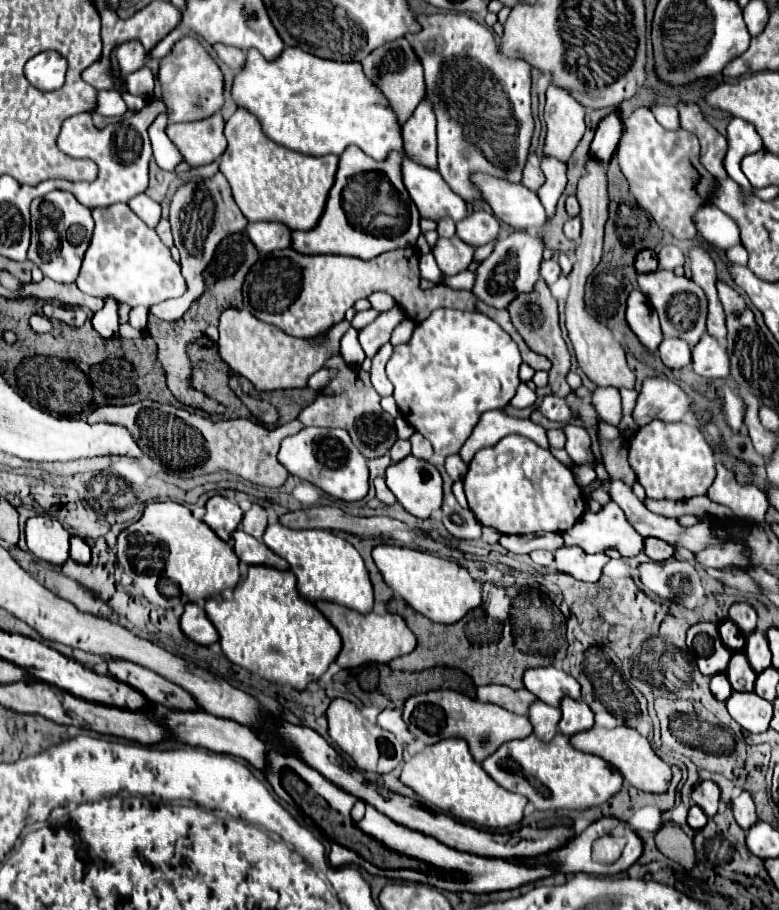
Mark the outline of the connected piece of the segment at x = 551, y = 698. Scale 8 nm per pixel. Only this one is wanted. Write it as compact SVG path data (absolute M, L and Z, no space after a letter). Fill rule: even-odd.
M555 667L527 669L523 675L523 685L539 701L549 703L551 707L559 707L559 701L563 697L579 699L579 683L571 675Z

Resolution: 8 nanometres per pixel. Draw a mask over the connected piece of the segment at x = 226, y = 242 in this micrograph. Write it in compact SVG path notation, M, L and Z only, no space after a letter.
M235 233L235 235L229 235L221 241L221 245L217 247L211 263L207 265L207 271L203 273L203 281L205 281L205 293L193 301L193 305L189 307L189 311L179 319L179 321L173 321L173 323L165 323L165 321L159 321L159 319L153 319L153 315L149 317L149 323L147 323L147 331L149 335L155 339L157 343L157 359L161 361L165 373L167 373L167 385L171 389L171 393L185 405L193 407L193 409L211 409L215 413L221 413L225 407L219 405L217 401L213 401L211 397L203 395L201 391L193 389L191 385L191 375L193 375L193 365L189 361L189 355L187 355L187 345L195 343L199 337L205 335L205 329L209 325L217 325L219 321L219 315L229 309L229 307L235 307L235 309L243 309L243 297L241 297L241 285L243 285L243 279L247 275L247 271L251 269L251 265L259 259L259 253L255 249L255 245L247 239L245 233Z

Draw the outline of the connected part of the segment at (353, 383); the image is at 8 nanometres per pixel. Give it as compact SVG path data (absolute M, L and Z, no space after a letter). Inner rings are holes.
M333 353L331 359L327 359L327 369L337 369L337 375L329 381L329 385L319 391L317 399L301 411L299 421L307 427L339 427L345 429L355 447L363 453L367 459L375 459L385 455L393 443L397 441L397 431L393 417L381 409L379 393L371 387L369 373L365 373L361 367L351 367L343 361L339 353Z

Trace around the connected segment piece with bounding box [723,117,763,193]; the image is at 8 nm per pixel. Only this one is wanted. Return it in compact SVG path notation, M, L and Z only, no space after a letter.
M739 117L731 119L731 123L727 125L727 151L725 151L725 157L723 157L723 165L725 165L725 171L727 175L739 183L741 187L745 187L743 191L751 193L751 185L747 181L747 177L743 175L741 167L739 167L739 161L749 155L749 153L755 153L755 151L761 151L763 145L761 145L761 137L757 135L755 127Z

